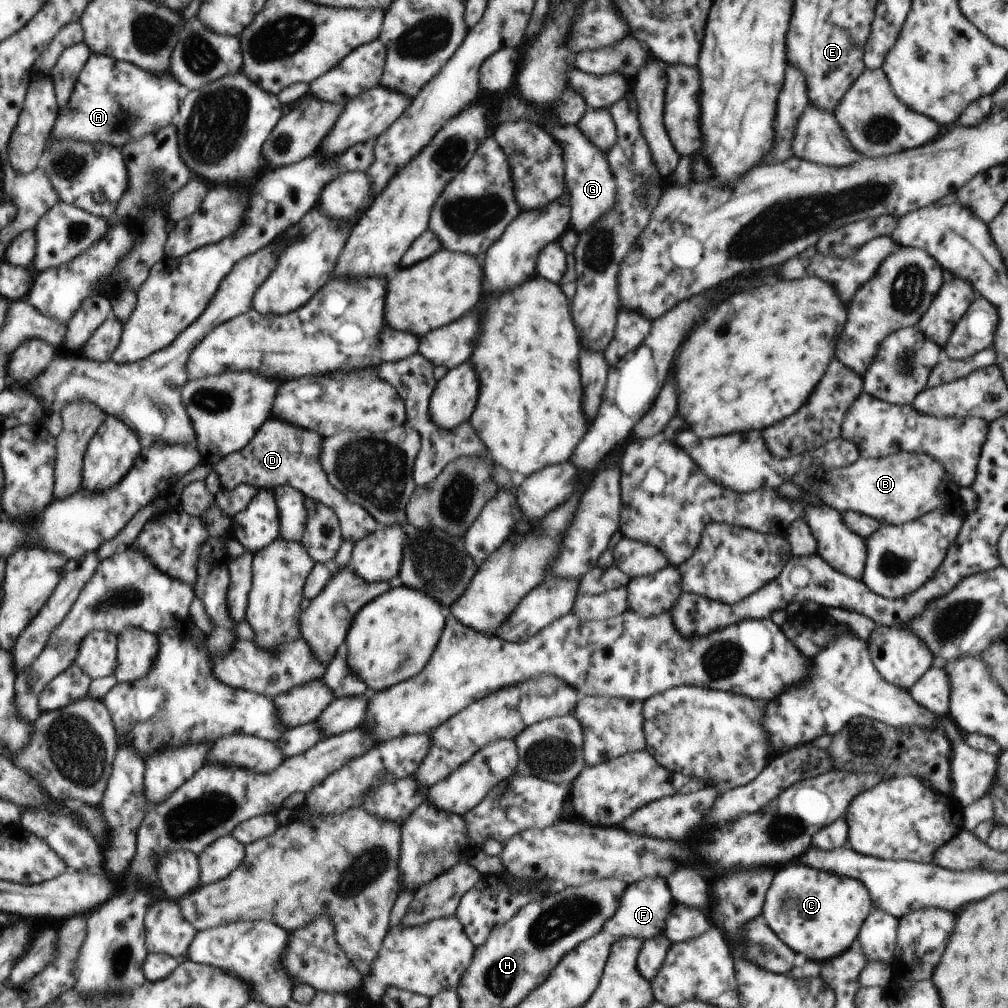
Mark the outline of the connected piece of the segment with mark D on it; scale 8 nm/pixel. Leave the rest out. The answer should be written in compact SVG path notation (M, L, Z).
M272 417L266 421L266 424L263 424L262 430L242 451L231 453L212 467L219 474L222 488L229 491L241 484L254 485L257 489L268 489L269 491L290 485L306 497L328 505L339 518L342 539L356 544L360 539L372 534L380 527L380 524L367 510L364 510L363 506L357 505L344 492L337 491L330 484L320 460L322 451L323 437L317 432Z

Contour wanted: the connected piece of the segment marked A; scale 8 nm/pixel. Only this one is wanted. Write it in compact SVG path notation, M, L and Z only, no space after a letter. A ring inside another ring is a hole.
M92 54L79 75L70 103L59 111L47 151L51 149L51 143L64 139L111 144L122 149L131 140L142 139L159 128L170 126L182 106L178 98L180 85L170 72L156 75L115 57Z

